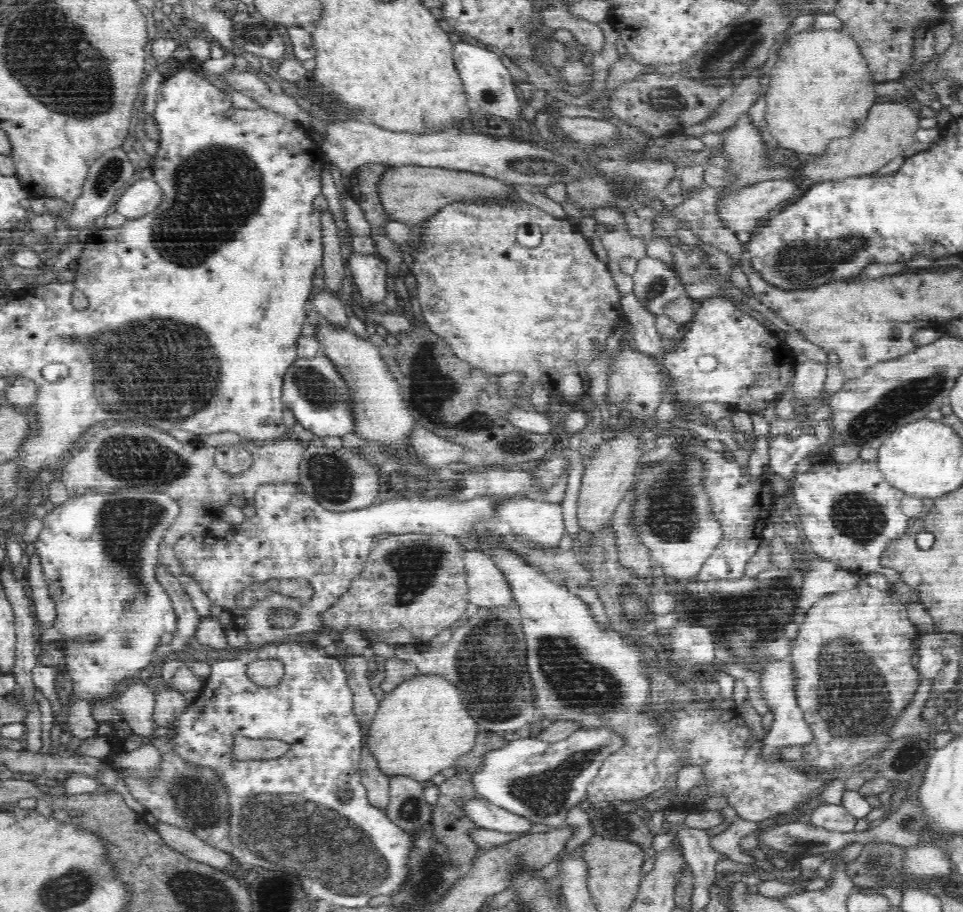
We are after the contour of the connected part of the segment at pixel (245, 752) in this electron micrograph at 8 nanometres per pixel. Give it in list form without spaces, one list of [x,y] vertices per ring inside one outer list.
[[[236,738],[232,754],[242,761],[273,760],[285,756],[290,745],[284,740],[274,738]]]

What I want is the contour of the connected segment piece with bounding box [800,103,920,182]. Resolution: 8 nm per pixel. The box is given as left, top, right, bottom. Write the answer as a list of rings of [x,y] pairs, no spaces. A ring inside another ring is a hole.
[[[878,103],[868,112],[868,120],[861,124],[856,132],[850,137],[832,140],[828,145],[826,156],[814,158],[812,162],[804,164],[804,168],[800,168],[800,176],[818,182],[876,173],[879,168],[890,164],[894,158],[903,154],[904,149],[914,144],[914,136],[920,130],[918,122],[920,122],[919,113],[906,104]]]

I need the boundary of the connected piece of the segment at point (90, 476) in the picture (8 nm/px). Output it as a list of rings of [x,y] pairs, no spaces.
[[[115,424],[93,431],[85,439],[83,447],[71,453],[63,466],[61,481],[72,498],[88,492],[114,493],[115,490],[132,488],[170,492],[170,497],[180,507],[180,514],[159,543],[158,562],[178,579],[198,615],[209,617],[213,602],[196,580],[186,575],[182,563],[176,559],[176,544],[186,536],[205,536],[213,519],[222,513],[215,511],[227,506],[232,495],[242,496],[249,502],[254,500],[258,488],[264,484],[286,482],[299,485],[299,466],[306,444],[288,434],[272,441],[252,441],[248,447],[253,456],[252,466],[242,474],[232,475],[216,466],[217,447],[200,442],[180,442],[174,440],[169,432],[166,434],[145,424]]]

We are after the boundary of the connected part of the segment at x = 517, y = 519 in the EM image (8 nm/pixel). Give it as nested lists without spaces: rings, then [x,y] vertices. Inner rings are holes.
[[[513,498],[502,504],[497,511],[497,523],[504,520],[510,524],[512,533],[524,534],[528,536],[528,541],[538,542],[546,549],[552,549],[556,546],[564,534],[564,516],[561,504],[550,504],[550,502],[540,502],[534,498]]]

